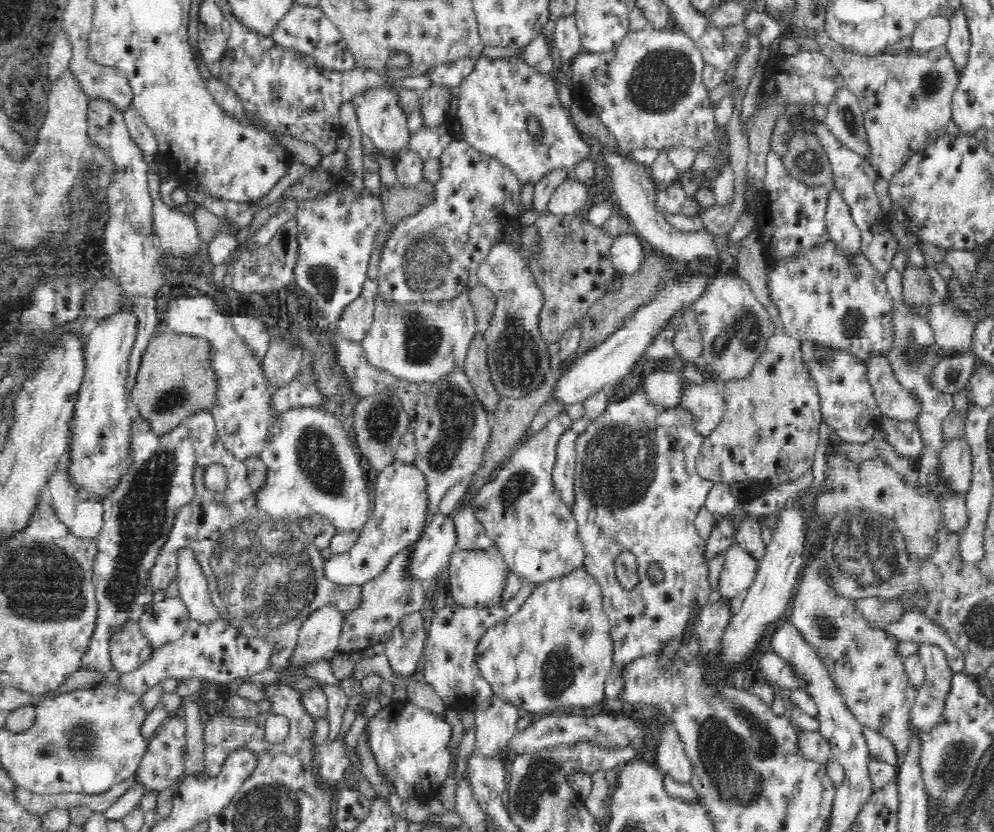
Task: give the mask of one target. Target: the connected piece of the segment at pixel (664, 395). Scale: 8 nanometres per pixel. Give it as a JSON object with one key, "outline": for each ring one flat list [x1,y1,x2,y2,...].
{"outline":[[651,372,643,380,646,392,655,402,661,404,679,404,680,400,680,375,674,372]]}

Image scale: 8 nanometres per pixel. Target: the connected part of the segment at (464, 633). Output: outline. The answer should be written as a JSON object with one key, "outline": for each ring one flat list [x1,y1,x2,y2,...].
{"outline":[[524,580,523,587,517,592,515,599,508,603,500,602,488,608,446,605,433,614,423,650,424,675,422,678,432,685,447,706,461,708,466,704,479,705,495,696,493,686,484,678,477,665,478,645,487,630,518,612,533,586]]}

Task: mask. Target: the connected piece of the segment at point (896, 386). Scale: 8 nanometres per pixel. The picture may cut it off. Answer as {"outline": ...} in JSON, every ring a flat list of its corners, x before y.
{"outline":[[876,359,869,369,869,384,873,386,873,391,878,401,880,410,886,417,891,417,900,421,917,422,922,418,922,404,916,395,912,394,896,377,891,364,886,359]]}

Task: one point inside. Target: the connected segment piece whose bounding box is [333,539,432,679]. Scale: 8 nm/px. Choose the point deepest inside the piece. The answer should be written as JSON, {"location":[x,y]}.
{"location":[387,597]}

